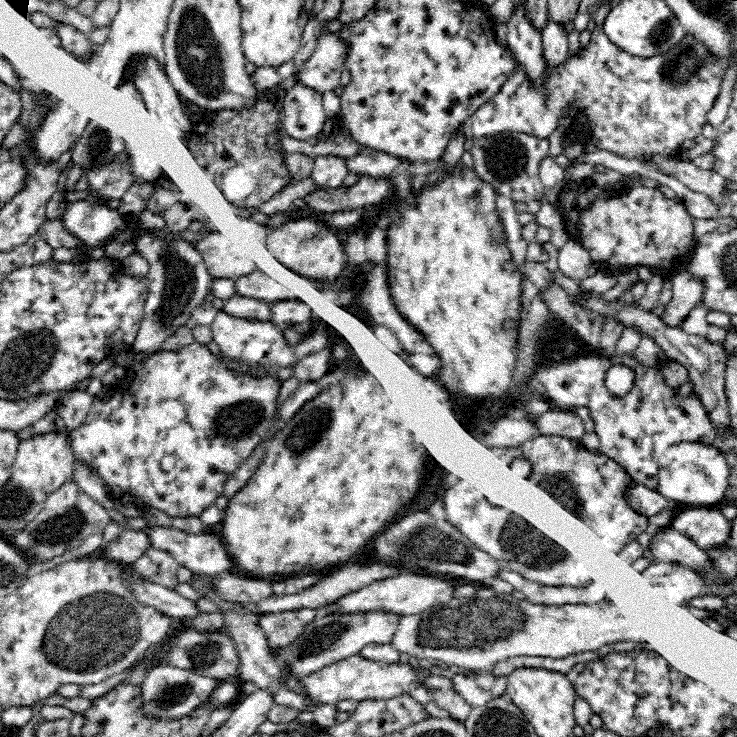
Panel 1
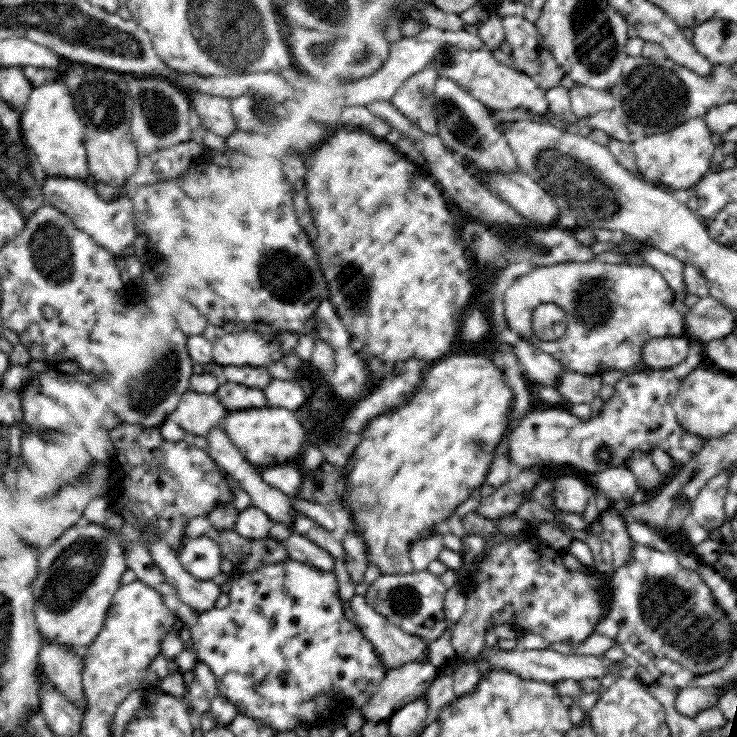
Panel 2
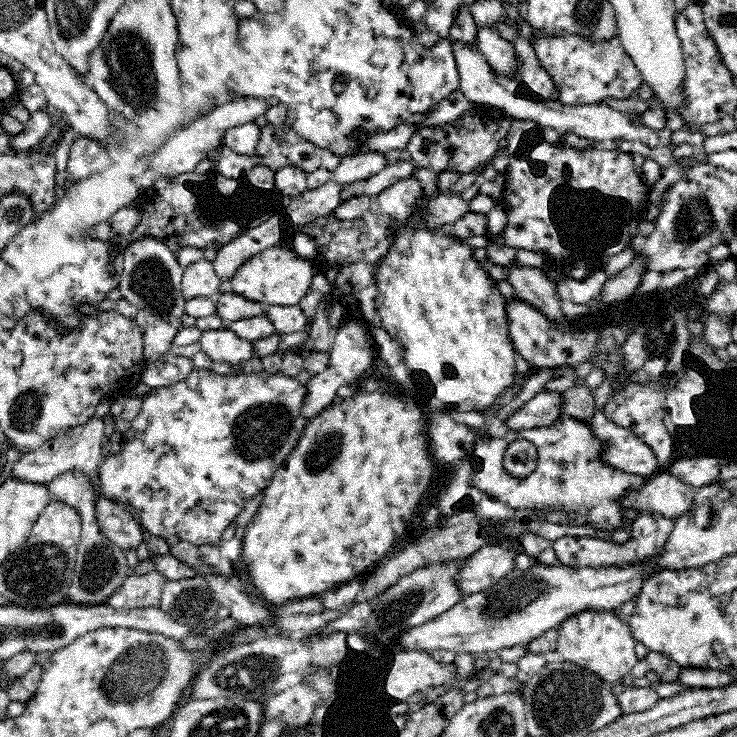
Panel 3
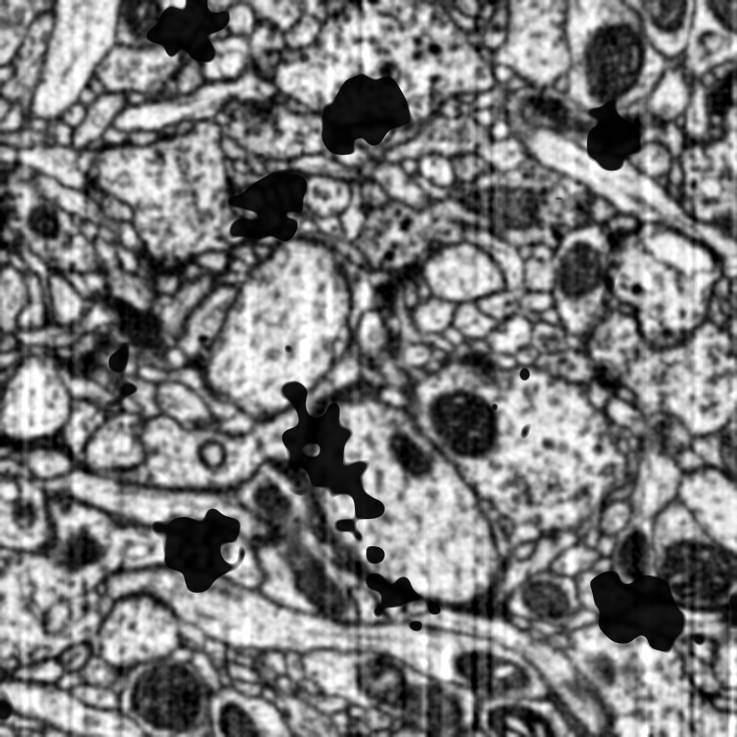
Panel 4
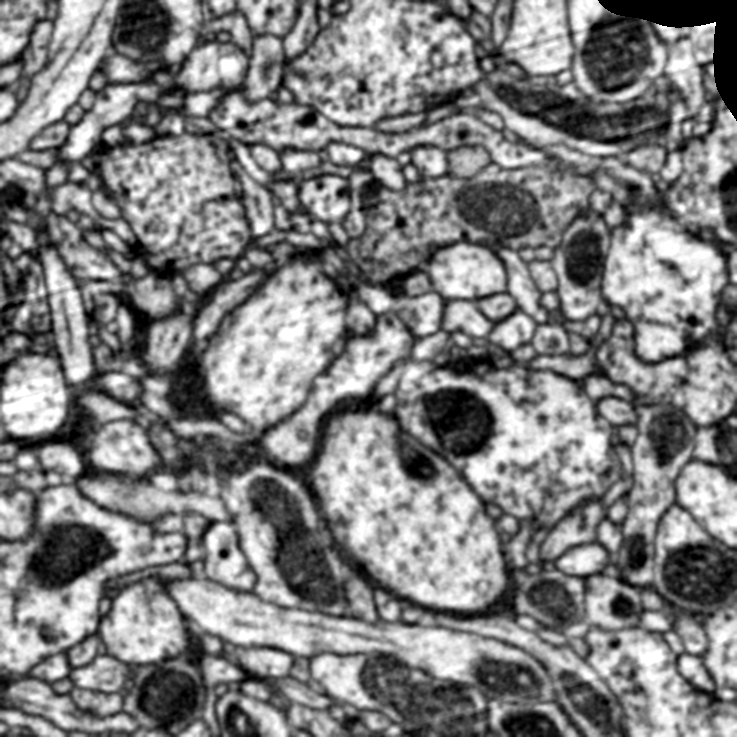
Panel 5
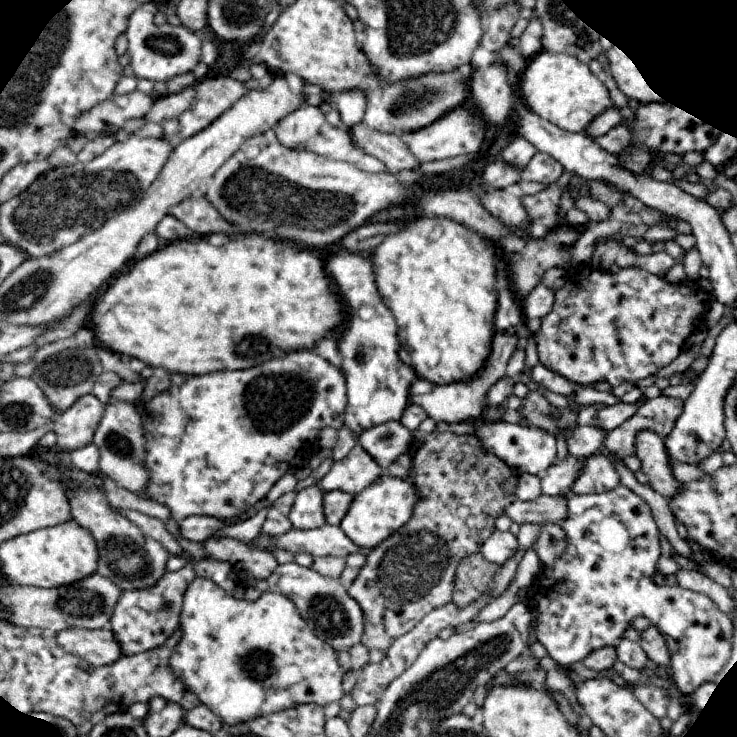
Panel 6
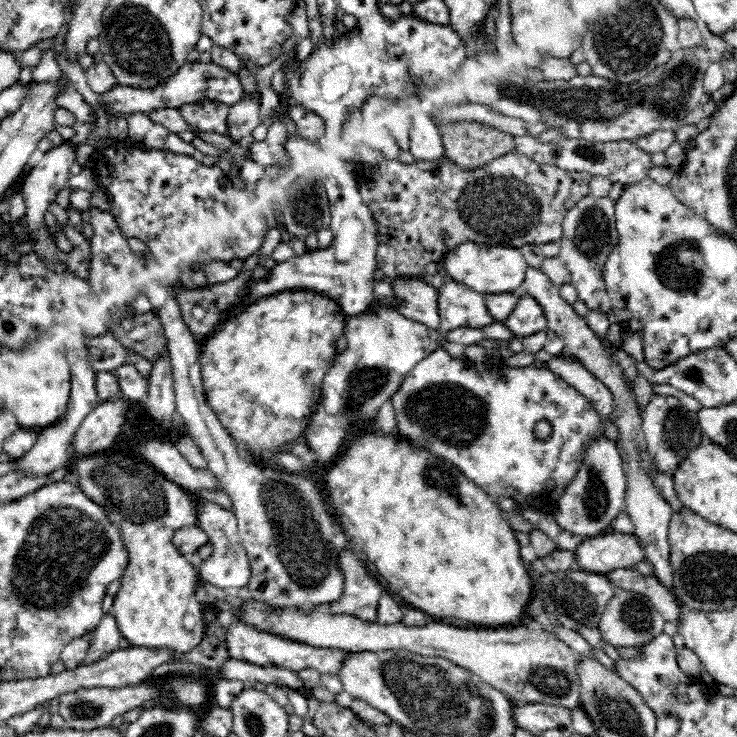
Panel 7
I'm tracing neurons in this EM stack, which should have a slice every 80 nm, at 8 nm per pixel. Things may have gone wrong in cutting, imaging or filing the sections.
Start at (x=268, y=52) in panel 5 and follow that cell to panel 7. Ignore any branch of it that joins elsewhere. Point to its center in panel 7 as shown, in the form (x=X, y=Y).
(x=243, y=119)

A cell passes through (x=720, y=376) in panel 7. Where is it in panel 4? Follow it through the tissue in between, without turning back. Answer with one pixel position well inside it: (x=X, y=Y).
(x=702, y=382)

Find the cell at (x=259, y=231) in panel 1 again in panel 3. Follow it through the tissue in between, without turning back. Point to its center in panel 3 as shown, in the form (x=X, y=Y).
(x=198, y=280)

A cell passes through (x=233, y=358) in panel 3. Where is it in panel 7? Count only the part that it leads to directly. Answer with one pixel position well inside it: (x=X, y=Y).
(x=528, y=318)

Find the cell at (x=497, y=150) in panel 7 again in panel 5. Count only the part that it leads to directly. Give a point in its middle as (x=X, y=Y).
(x=466, y=161)

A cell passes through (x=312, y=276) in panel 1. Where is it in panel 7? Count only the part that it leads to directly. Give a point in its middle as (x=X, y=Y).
(x=492, y=270)

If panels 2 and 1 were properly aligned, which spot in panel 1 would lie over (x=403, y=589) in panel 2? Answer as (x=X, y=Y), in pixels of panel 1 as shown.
(x=499, y=169)

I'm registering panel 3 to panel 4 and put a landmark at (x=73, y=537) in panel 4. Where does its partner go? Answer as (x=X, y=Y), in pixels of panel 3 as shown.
(x=658, y=542)

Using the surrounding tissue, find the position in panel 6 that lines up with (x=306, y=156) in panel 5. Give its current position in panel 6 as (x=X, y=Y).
(x=573, y=454)

